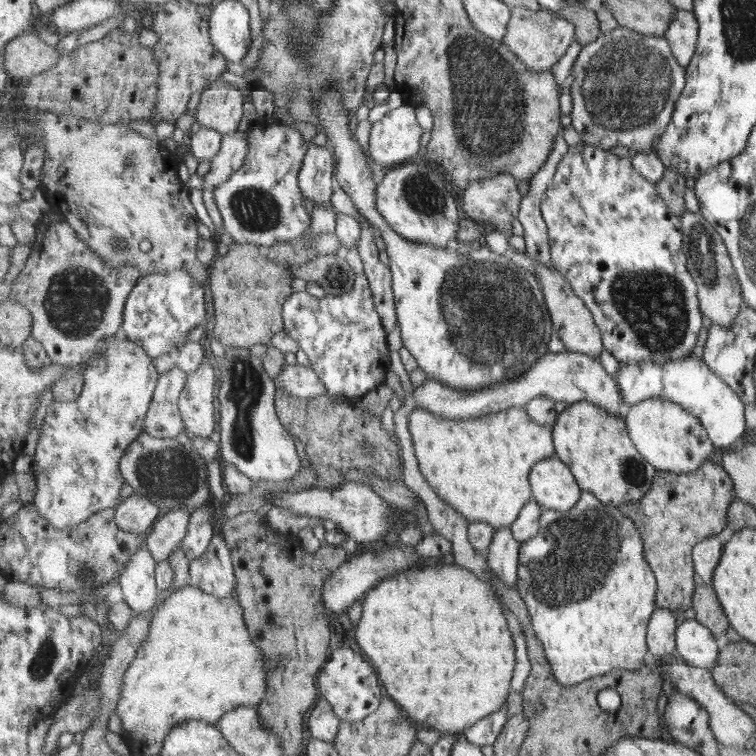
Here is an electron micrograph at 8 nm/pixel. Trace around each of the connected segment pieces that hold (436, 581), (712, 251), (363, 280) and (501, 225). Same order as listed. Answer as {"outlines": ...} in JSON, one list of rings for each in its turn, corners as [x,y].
{"outlines":[[[[460,565],[417,566],[381,581],[364,597],[356,642],[376,667],[383,688],[420,727],[462,734],[506,704],[515,670],[515,642],[497,594]]],[[[685,211],[681,217],[685,233],[684,250],[688,255],[689,271],[696,280],[701,311],[711,320],[712,325],[731,328],[746,304],[728,248],[719,231],[701,212]]],[[[365,273],[356,274],[353,291],[349,294],[325,298],[315,298],[309,292],[293,294],[285,302],[283,317],[284,331],[309,356],[311,367],[324,382],[329,395],[356,402],[386,382],[388,368],[391,368],[388,332]]],[[[499,173],[488,179],[473,181],[463,190],[462,210],[485,230],[497,230],[507,235],[513,232],[513,220],[518,218],[524,196],[517,188],[518,180],[509,173]]]]}

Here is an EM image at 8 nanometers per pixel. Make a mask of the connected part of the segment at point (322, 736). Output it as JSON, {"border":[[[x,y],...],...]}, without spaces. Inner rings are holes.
{"border":[[[320,695],[317,706],[307,716],[309,738],[334,743],[342,724],[343,721],[335,714],[329,701]]]}

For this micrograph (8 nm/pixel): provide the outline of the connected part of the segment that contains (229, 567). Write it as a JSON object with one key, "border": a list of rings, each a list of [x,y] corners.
{"border":[[[215,535],[208,552],[202,558],[191,561],[190,584],[219,599],[237,594],[234,563],[225,538]]]}

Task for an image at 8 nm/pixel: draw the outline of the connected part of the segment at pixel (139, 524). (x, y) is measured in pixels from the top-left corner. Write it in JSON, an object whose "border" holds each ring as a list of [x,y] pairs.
{"border":[[[134,492],[115,508],[114,520],[127,532],[149,533],[159,519],[161,507],[148,496]]]}

